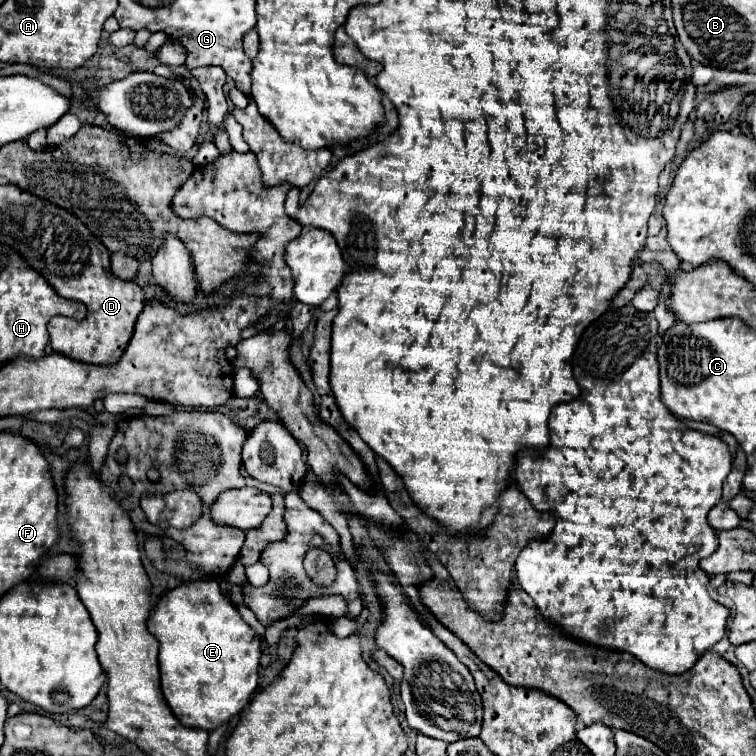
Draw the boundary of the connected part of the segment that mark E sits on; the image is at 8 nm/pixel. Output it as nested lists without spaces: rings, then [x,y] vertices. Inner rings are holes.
[[[218,580],[182,582],[162,594],[148,618],[148,630],[160,642],[162,694],[184,726],[212,732],[228,724],[250,704],[252,692],[258,686],[262,638],[222,594]]]

